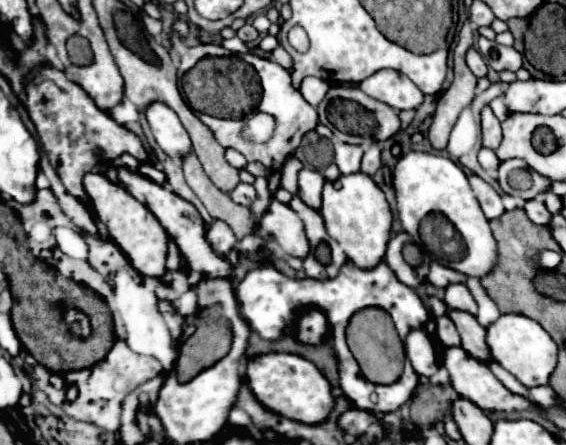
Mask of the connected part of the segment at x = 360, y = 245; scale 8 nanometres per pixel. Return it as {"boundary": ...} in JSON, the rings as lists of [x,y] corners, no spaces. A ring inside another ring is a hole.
{"boundary":[[[358,171],[352,175],[340,175],[336,181],[326,181],[322,191],[320,215],[324,217],[328,235],[338,241],[338,245],[354,265],[358,265],[360,269],[372,269],[382,261],[384,249],[390,239],[392,213],[384,199],[384,193],[378,189],[370,175]]]}

